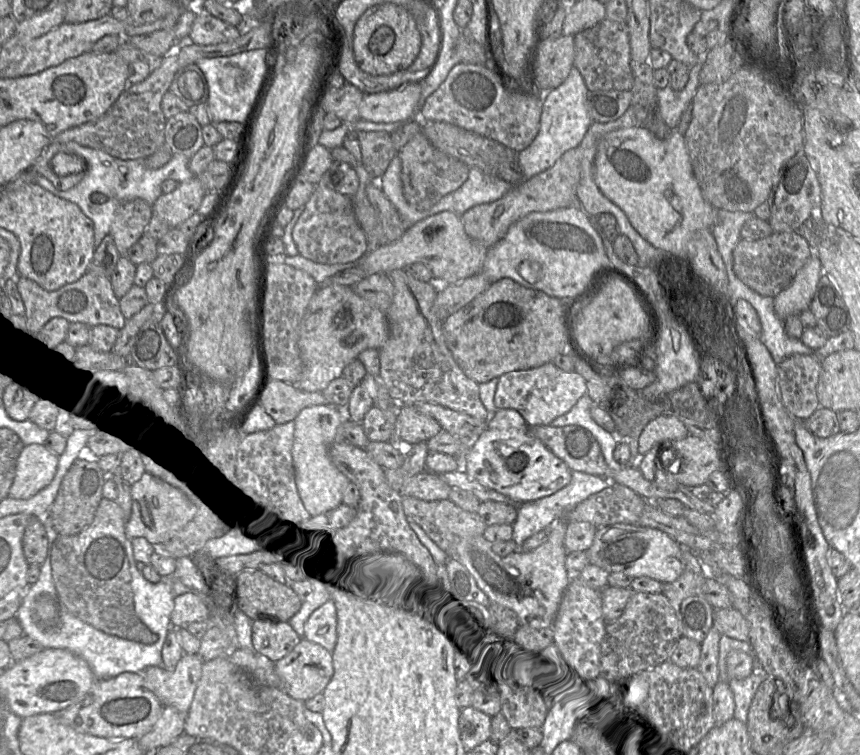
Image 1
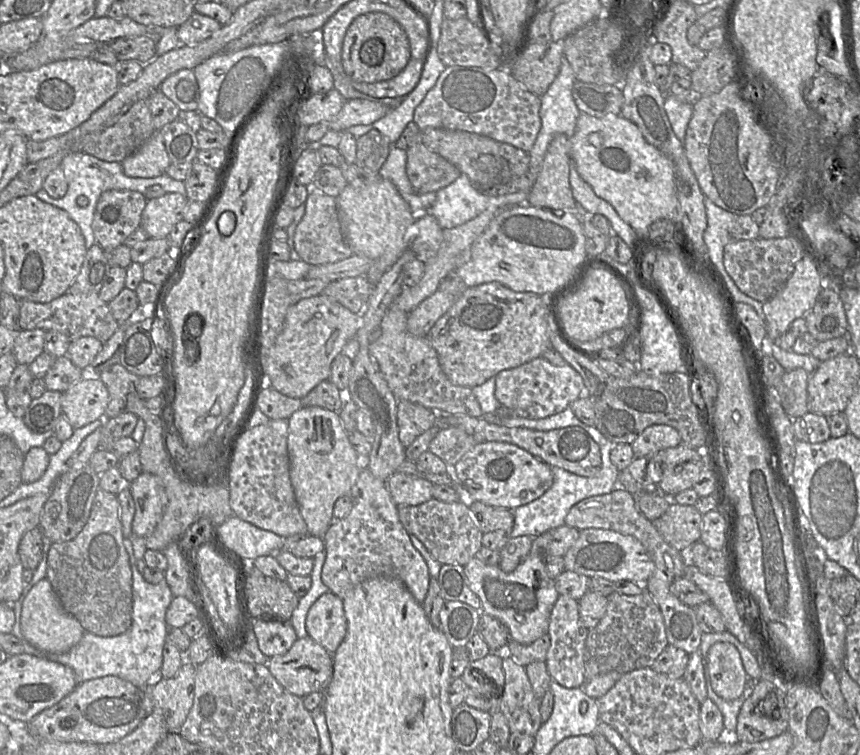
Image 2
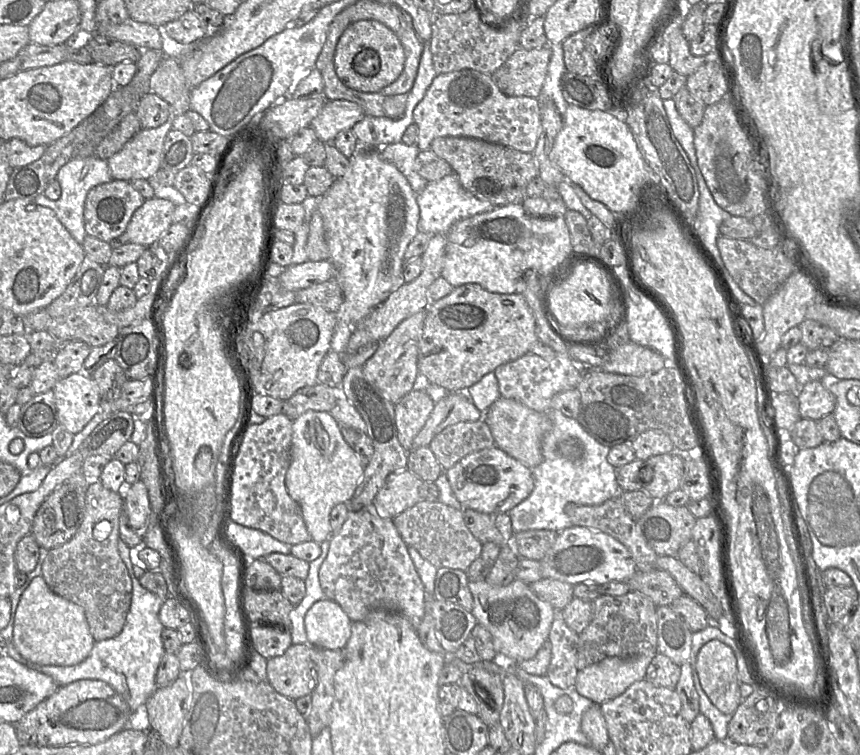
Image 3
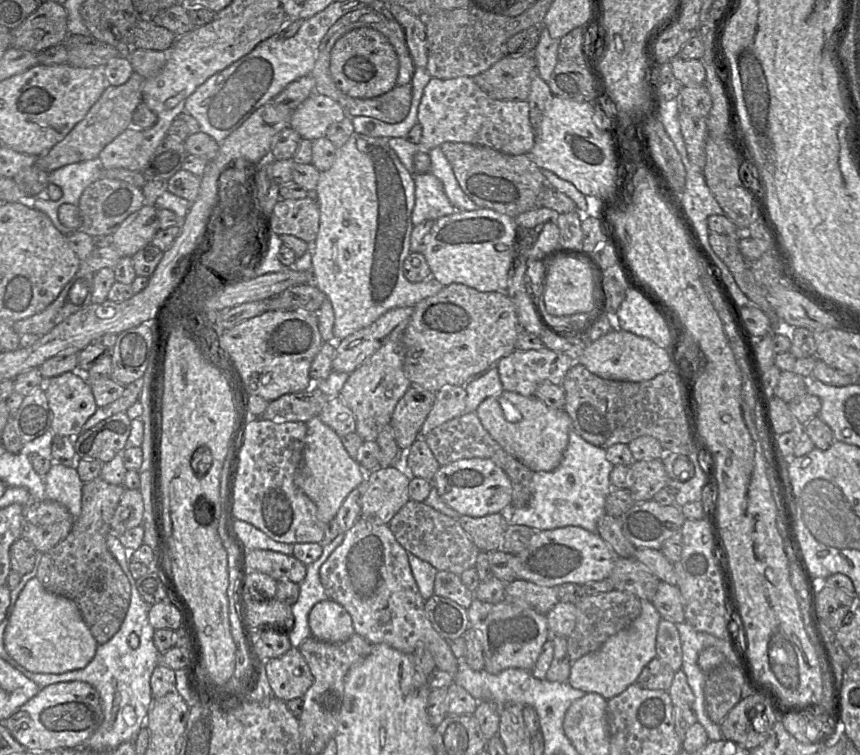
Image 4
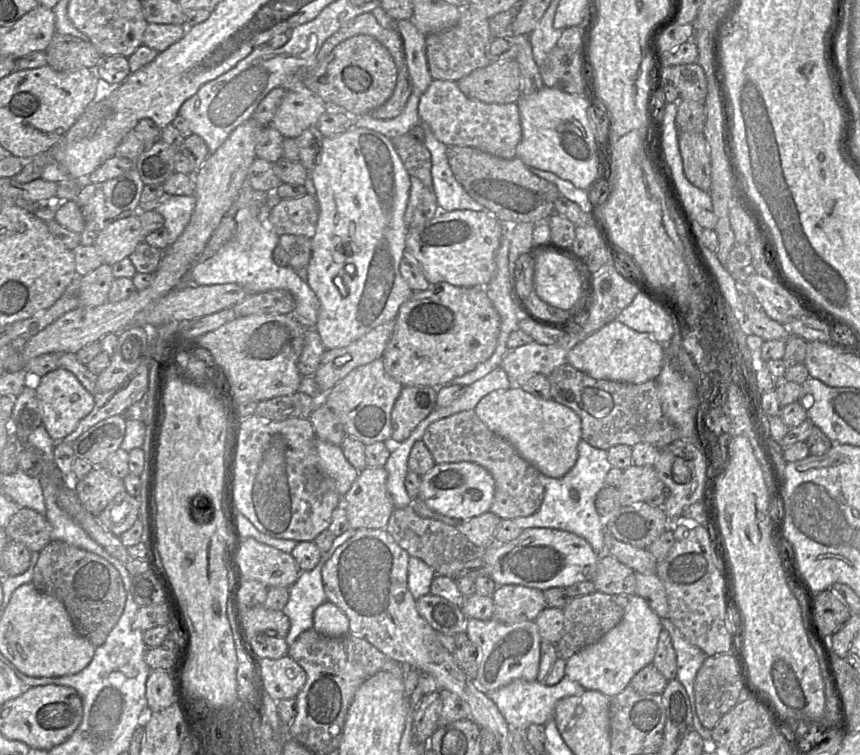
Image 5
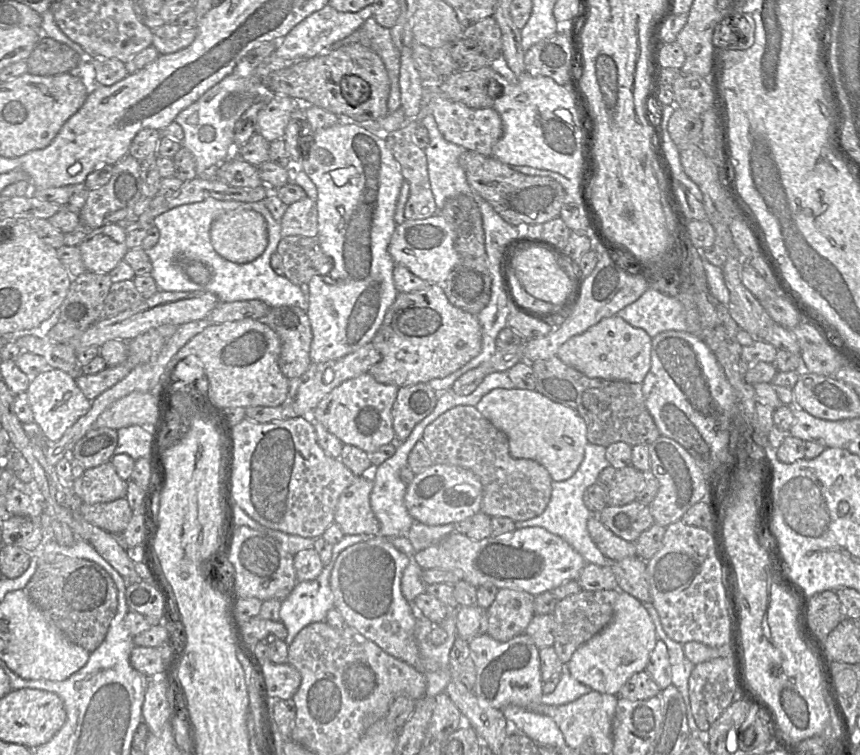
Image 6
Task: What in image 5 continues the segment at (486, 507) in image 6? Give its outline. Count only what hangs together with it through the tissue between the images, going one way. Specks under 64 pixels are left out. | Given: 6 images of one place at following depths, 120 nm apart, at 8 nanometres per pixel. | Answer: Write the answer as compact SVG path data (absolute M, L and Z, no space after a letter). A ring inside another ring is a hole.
M475 410L435 421L426 429L421 441L432 454L435 464L472 462L485 468L495 483L489 511L499 518L527 517L539 510L545 494L540 472L525 461L510 443L491 432L478 418Z

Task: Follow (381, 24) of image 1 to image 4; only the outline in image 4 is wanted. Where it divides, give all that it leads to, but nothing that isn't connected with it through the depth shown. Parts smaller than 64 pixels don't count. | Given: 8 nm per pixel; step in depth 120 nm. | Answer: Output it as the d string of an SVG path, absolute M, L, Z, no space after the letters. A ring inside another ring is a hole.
M361 27L341 36L330 54L330 73L336 87L358 99L381 96L396 86L399 61L389 40L377 30Z

